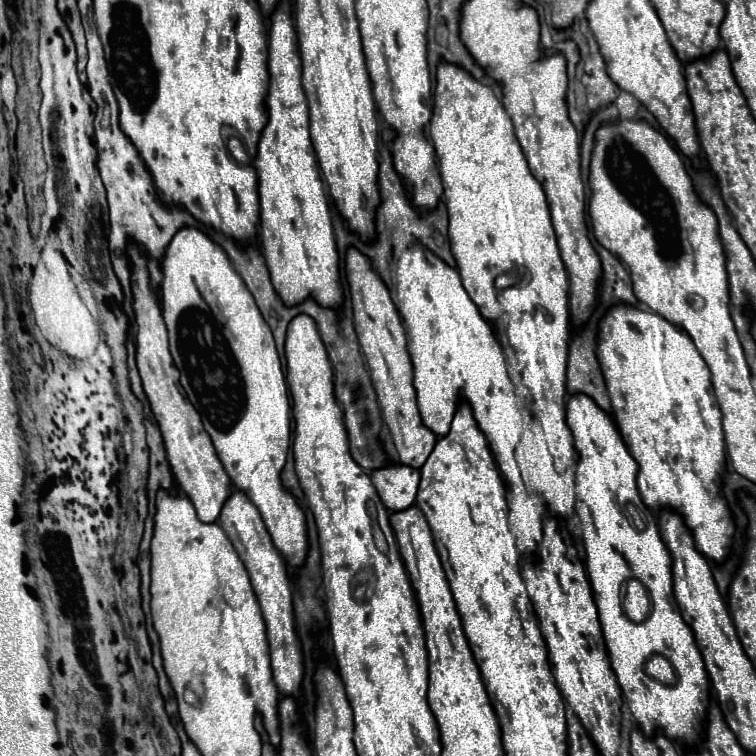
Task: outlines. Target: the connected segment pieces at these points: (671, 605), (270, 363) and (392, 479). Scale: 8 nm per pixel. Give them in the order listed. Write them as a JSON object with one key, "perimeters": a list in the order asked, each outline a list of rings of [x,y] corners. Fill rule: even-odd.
{"perimeters":[[[[584,393],[570,395],[570,399],[566,403],[566,423],[574,435],[574,449],[578,453],[578,461],[574,465],[576,515],[580,517],[580,525],[582,525],[582,543],[586,549],[586,571],[588,571],[588,579],[592,585],[594,603],[598,607],[598,619],[602,625],[604,643],[608,649],[612,669],[618,677],[618,683],[628,701],[628,707],[630,707],[632,715],[636,717],[644,735],[652,737],[660,729],[666,737],[676,739],[682,745],[692,745],[692,741],[696,741],[696,737],[700,737],[700,725],[704,725],[704,713],[708,711],[708,705],[710,705],[710,681],[708,681],[708,673],[706,673],[704,661],[700,657],[700,651],[696,647],[694,633],[684,623],[684,619],[678,611],[678,603],[672,595],[672,557],[670,557],[664,541],[660,539],[658,521],[656,521],[654,511],[650,507],[646,507],[640,497],[640,491],[636,485],[638,463],[628,453],[612,417],[606,411],[602,411],[592,397],[588,397]],[[630,577],[642,581],[642,585],[648,589],[650,599],[652,599],[652,611],[640,623],[630,621],[624,615],[624,611],[620,609],[620,585]],[[652,655],[662,655],[672,663],[674,673],[676,673],[674,685],[660,683],[644,673],[644,663]]],[[[182,227],[176,231],[164,251],[160,269],[162,315],[170,335],[170,353],[180,371],[180,385],[194,409],[200,413],[202,425],[212,437],[218,459],[222,461],[232,485],[252,497],[252,503],[260,509],[276,549],[290,565],[298,567],[304,563],[308,551],[306,521],[302,509],[294,497],[284,491],[280,481],[280,471],[290,447],[290,399],[272,331],[260,315],[242,277],[232,267],[226,251],[196,227]]],[[[390,463],[382,469],[372,471],[372,483],[390,511],[408,509],[416,499],[416,489],[420,483],[420,471],[402,463]]]]}

